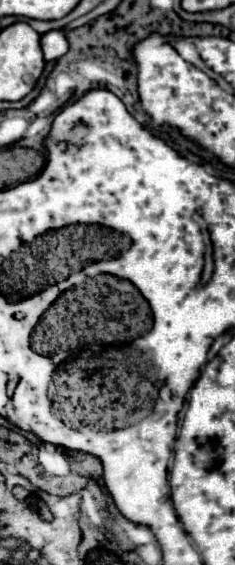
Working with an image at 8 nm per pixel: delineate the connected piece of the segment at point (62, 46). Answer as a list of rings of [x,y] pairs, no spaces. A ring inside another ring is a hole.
[[[62,31],[44,33],[40,43],[42,43],[42,51],[44,51],[44,59],[46,61],[56,61],[68,51],[68,41],[66,41]]]

